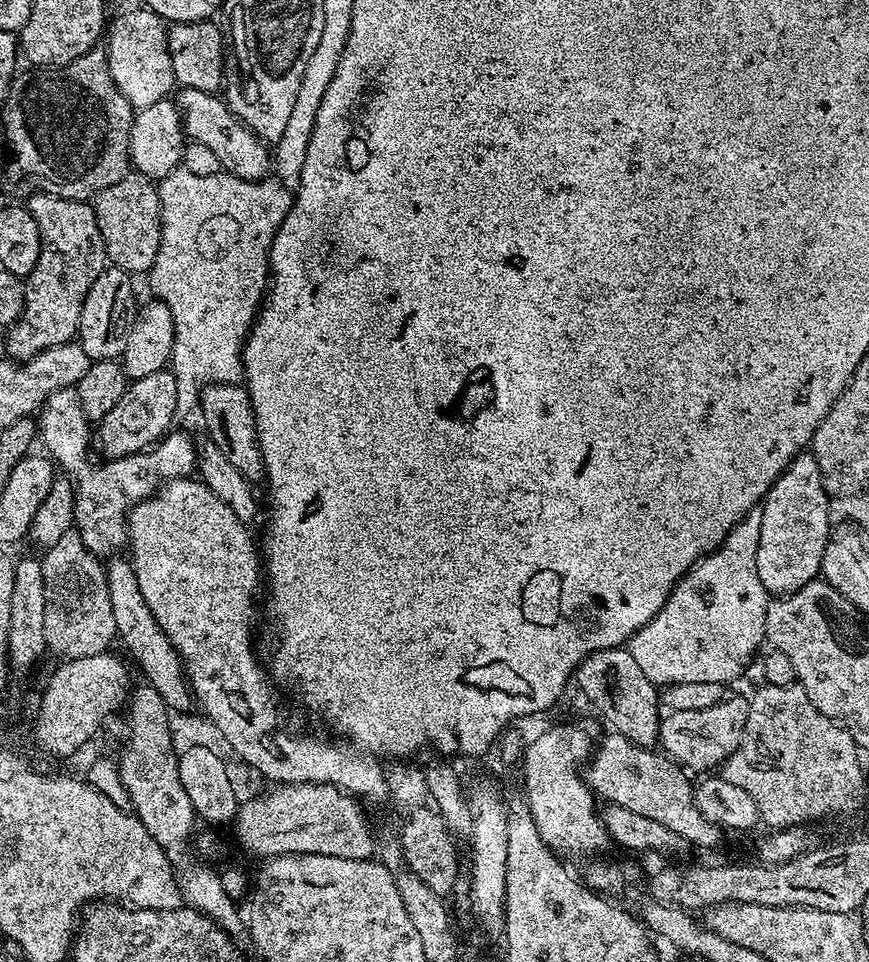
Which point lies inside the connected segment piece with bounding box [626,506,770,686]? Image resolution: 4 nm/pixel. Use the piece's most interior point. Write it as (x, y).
(713, 622)

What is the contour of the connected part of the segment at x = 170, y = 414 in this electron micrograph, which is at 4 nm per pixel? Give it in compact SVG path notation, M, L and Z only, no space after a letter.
M171 370L155 372L146 378L131 381L122 398L118 398L114 410L110 410L110 414L98 422L98 440L104 443L103 455L123 458L135 452L143 452L163 440L173 427L172 419L177 419L177 398L178 386Z

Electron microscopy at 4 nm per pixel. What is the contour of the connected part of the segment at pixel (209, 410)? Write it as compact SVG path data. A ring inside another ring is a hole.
M207 384L200 392L200 402L198 405L199 415L204 415L204 428L207 439L214 442L214 446L218 446L218 450L222 450L222 454L226 454L226 459L241 472L249 482L263 481L264 475L264 459L260 453L260 444L256 441L256 415L252 409L252 400L248 396L247 387L240 384Z

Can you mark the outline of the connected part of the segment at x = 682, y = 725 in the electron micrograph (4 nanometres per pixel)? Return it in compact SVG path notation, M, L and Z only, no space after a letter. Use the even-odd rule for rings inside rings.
M731 696L719 700L706 710L678 710L668 712L661 719L658 744L669 760L675 760L681 768L691 770L693 773L696 771L708 774L719 769L724 761L730 758L730 754L738 750L742 734L746 730L748 700L745 697Z

